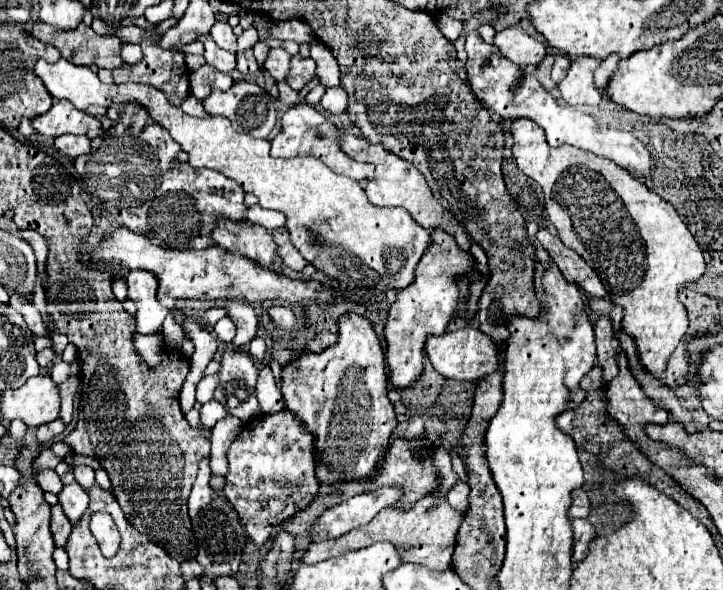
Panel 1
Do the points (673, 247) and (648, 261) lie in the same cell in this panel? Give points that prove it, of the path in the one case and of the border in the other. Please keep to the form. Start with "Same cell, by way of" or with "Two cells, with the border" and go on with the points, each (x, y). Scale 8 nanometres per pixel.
Same cell, by way of (661, 257)

